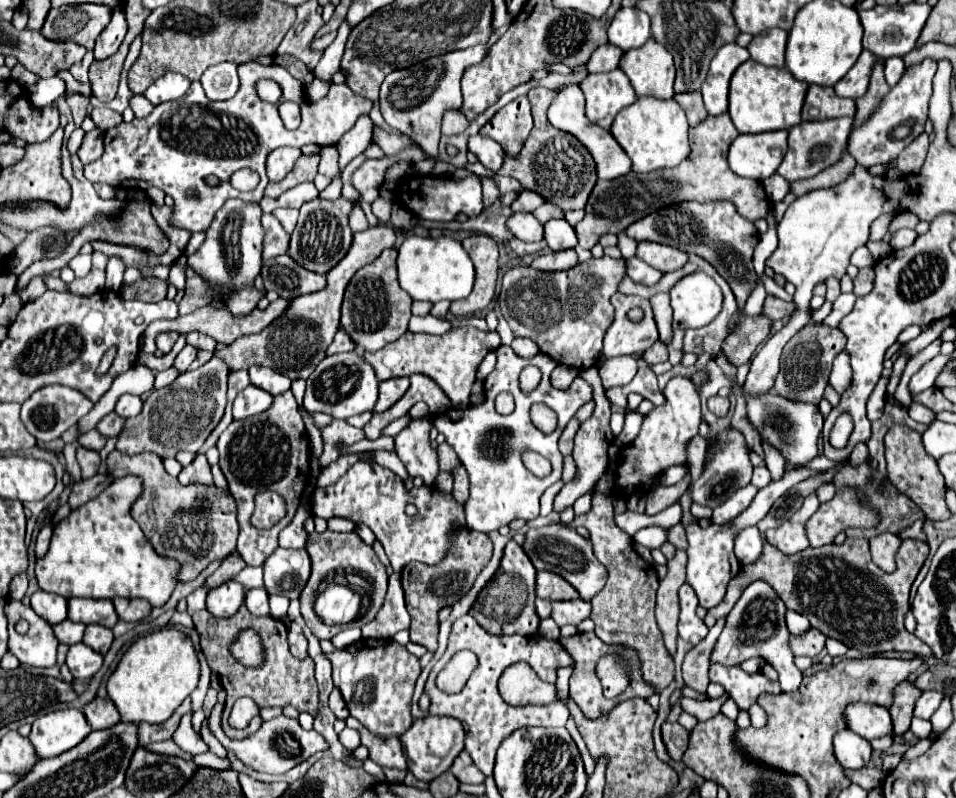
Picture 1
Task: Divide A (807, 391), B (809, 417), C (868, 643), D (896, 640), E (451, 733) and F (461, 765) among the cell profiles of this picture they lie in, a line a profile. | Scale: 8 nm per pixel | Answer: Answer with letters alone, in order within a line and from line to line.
A
B
C D
E
F

